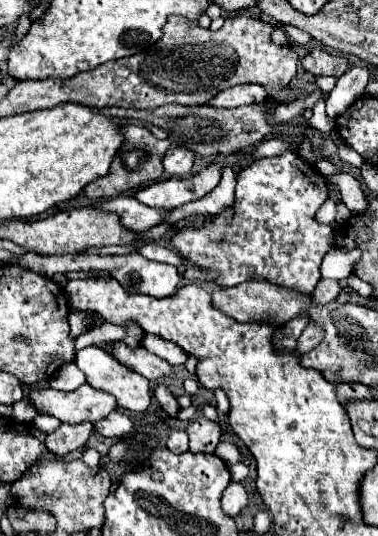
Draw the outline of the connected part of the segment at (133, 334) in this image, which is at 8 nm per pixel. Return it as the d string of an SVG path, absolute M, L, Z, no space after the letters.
M127 322L125 324L125 330L127 330L127 336L125 336L125 344L127 346L133 346L133 348L137 348L139 344L141 344L141 340L143 340L143 330L139 328L139 326L135 326L133 322Z

